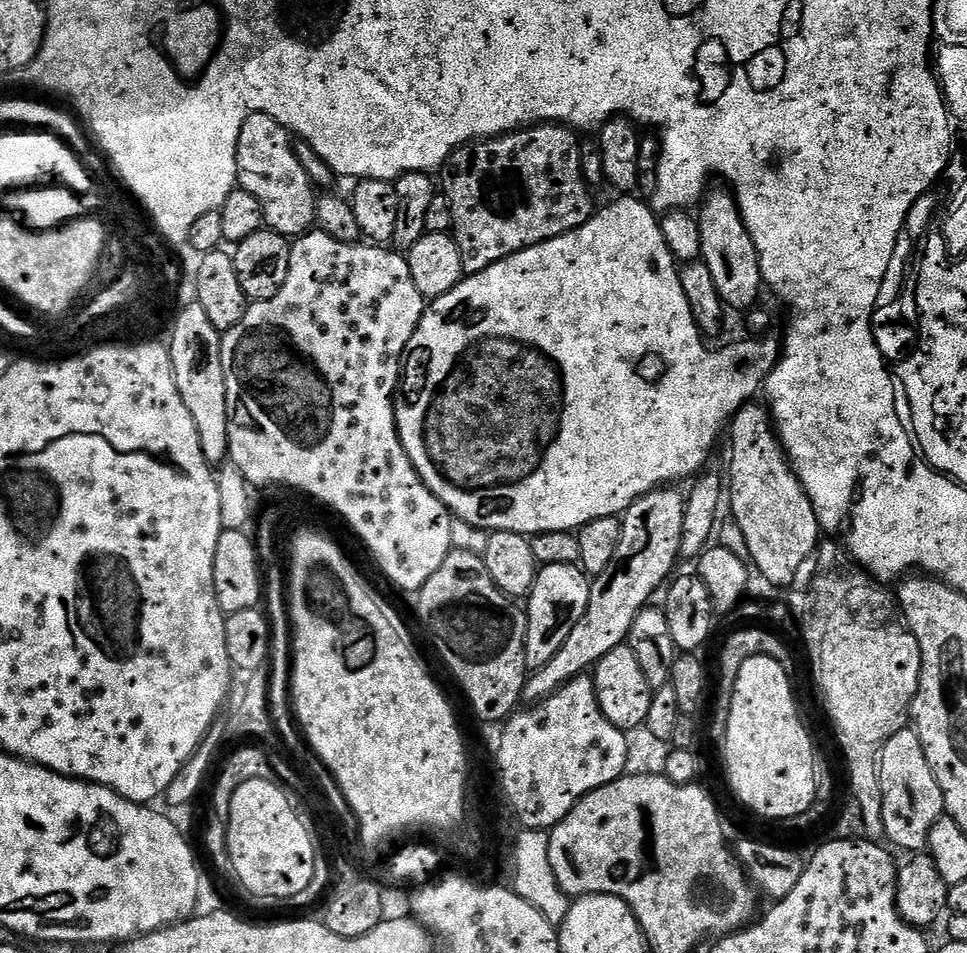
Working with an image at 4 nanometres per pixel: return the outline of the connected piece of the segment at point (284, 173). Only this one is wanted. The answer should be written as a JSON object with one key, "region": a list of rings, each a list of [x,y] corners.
{"region":[[[250,114],[242,122],[236,151],[236,183],[246,194],[254,194],[262,206],[265,225],[280,236],[299,238],[317,227],[317,189],[302,170],[296,157],[296,145],[287,128],[283,128],[270,114]]]}

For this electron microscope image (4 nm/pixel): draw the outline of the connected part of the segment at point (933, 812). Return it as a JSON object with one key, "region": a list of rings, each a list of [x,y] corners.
{"region":[[[915,727],[902,729],[880,752],[880,785],[882,786],[882,822],[887,843],[893,849],[901,848],[904,854],[920,854],[928,847],[930,830],[934,830],[934,822],[945,815],[944,795],[938,786],[938,778],[934,778],[934,770],[930,770],[930,762],[926,762],[926,750],[922,750],[922,742],[918,738]]]}

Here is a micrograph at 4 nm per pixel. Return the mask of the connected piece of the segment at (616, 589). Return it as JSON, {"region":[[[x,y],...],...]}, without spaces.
{"region":[[[676,486],[653,488],[623,513],[618,550],[614,550],[610,566],[606,566],[606,570],[592,580],[586,614],[578,618],[578,626],[570,630],[562,650],[558,650],[546,666],[535,669],[524,681],[522,700],[525,705],[535,706],[547,700],[566,682],[595,669],[596,663],[606,658],[610,650],[627,641],[634,618],[638,618],[643,608],[649,607],[651,600],[648,599],[669,583],[670,577],[677,571],[676,560],[681,559],[686,496],[678,489]]]}

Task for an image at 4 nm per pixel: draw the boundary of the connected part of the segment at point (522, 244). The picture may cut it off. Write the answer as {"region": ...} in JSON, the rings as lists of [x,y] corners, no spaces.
{"region":[[[534,124],[506,136],[473,140],[452,153],[442,169],[442,192],[450,198],[454,210],[451,235],[456,237],[465,273],[481,272],[530,246],[578,230],[592,217],[594,192],[582,176],[582,140],[576,136],[579,135],[563,124]]]}

